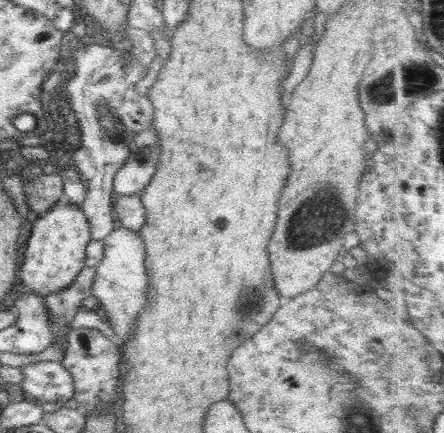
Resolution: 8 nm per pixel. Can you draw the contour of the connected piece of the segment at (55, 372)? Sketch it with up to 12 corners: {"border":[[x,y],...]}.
{"border":[[58,361],[20,367],[20,386],[39,401],[69,401],[72,375]]}

